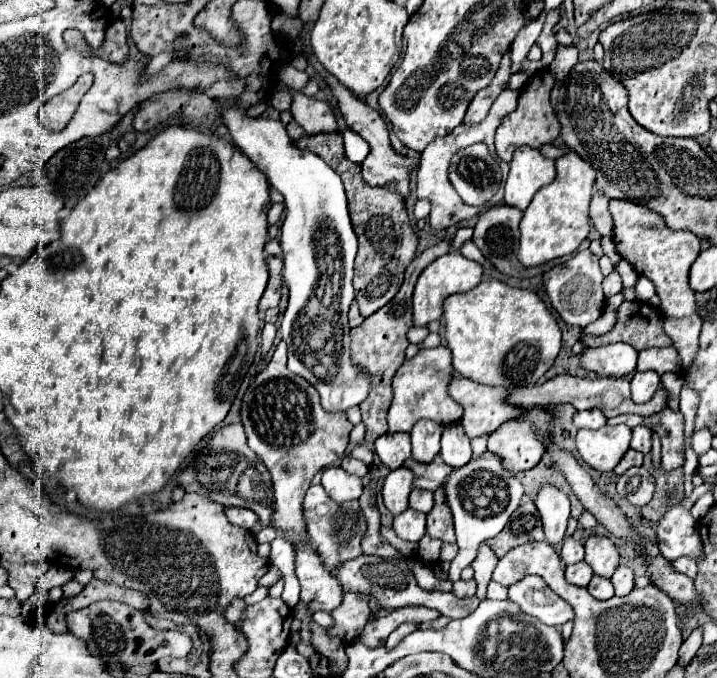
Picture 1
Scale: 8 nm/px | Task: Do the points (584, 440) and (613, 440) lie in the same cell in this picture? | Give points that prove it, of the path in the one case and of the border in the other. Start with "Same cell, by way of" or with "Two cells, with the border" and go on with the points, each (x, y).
Same cell, by way of (599, 443)

